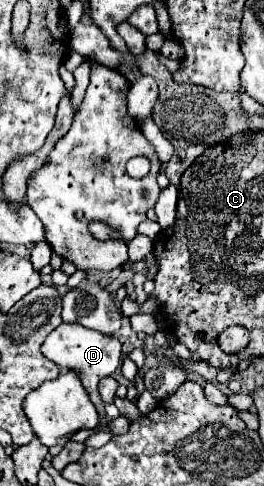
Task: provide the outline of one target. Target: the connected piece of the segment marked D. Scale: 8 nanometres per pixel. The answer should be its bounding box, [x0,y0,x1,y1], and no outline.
[41,322,121,443]

